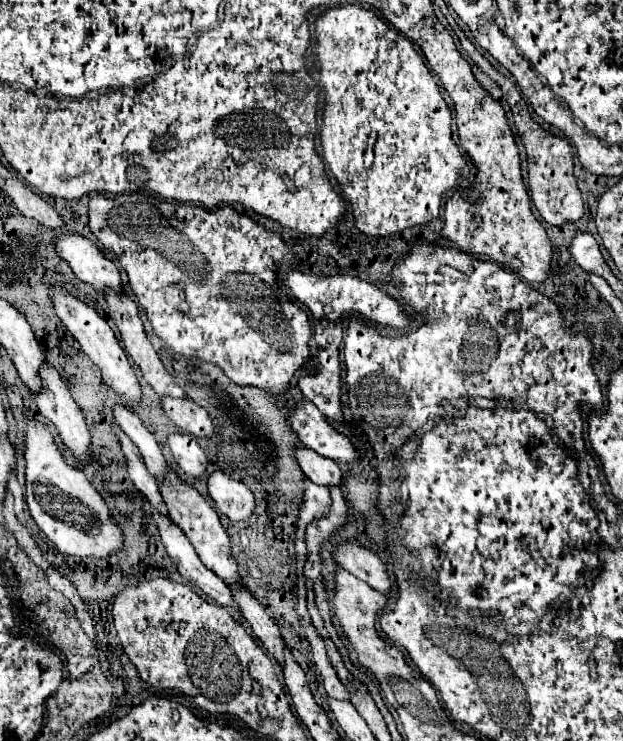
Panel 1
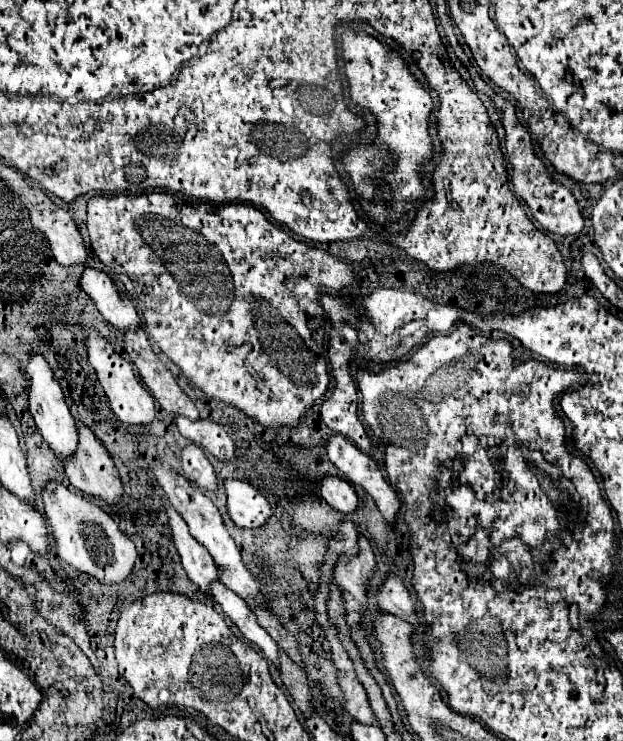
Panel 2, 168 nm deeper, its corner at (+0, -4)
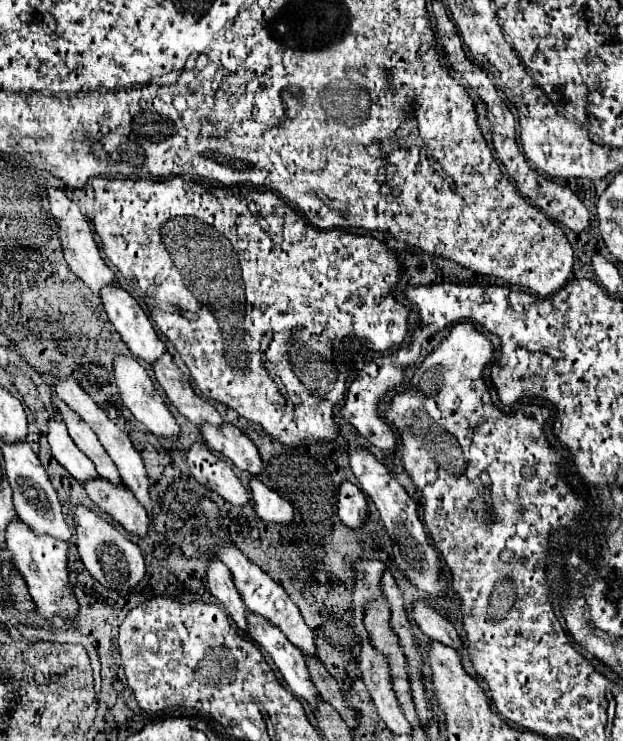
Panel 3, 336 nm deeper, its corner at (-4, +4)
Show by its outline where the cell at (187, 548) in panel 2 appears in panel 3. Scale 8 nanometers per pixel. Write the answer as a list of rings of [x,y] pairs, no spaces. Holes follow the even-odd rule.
[[[209,558],[207,562],[207,582],[209,582],[209,590],[211,594],[221,602],[221,606],[231,614],[233,622],[245,630],[245,604],[237,592],[237,588],[233,586],[231,580],[231,572],[229,568],[219,560],[219,558]]]

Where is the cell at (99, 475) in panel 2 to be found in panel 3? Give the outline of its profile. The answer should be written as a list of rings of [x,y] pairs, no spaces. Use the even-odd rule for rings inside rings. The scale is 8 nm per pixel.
[[[95,478],[87,480],[83,484],[89,498],[105,510],[115,522],[119,522],[127,532],[135,536],[145,536],[149,528],[147,510],[143,510],[143,504],[131,494],[131,490],[123,486],[111,486],[107,478]]]

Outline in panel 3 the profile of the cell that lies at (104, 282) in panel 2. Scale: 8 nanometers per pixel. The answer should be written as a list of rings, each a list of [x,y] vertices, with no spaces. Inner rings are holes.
[[[119,284],[103,286],[101,302],[115,330],[121,334],[123,342],[135,356],[151,364],[159,360],[163,352],[167,352],[147,314]]]

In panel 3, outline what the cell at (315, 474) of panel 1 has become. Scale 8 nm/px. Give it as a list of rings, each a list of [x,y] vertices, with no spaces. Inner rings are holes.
[[[349,480],[339,486],[337,514],[349,528],[361,528],[367,520],[367,498],[365,494]]]

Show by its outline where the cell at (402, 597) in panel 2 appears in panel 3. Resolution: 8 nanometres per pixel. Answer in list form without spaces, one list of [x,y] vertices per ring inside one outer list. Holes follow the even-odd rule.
[[[415,600],[411,608],[411,618],[417,622],[417,626],[429,636],[435,638],[451,648],[459,648],[461,640],[449,620],[445,620],[441,614],[437,614],[427,602]]]

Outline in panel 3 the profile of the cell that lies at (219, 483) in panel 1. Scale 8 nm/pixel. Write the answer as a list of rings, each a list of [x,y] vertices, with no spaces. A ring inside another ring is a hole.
[[[257,478],[249,480],[249,490],[253,496],[255,512],[265,522],[283,522],[289,524],[293,520],[293,506],[281,498],[277,492],[261,484]]]

